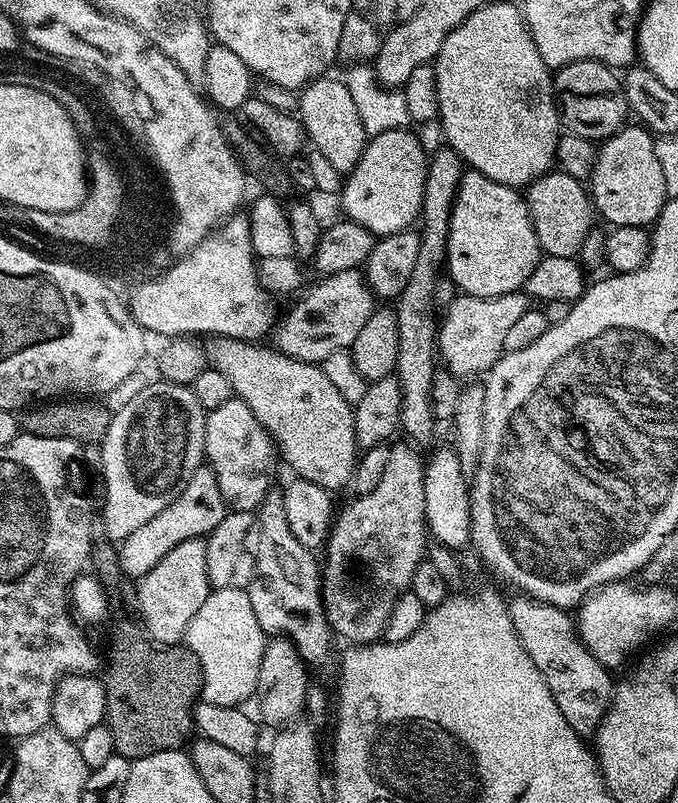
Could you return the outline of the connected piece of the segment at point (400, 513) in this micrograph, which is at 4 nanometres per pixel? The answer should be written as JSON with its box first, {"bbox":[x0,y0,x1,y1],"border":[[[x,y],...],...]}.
{"bbox":[322,443,426,646],"border":[[[403,443],[388,448],[386,470],[378,486],[370,494],[352,498],[341,512],[339,509],[322,552],[324,617],[332,632],[352,646],[383,637],[397,598],[411,589],[414,574],[426,556],[426,460],[411,443]]]}

